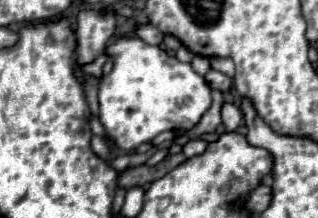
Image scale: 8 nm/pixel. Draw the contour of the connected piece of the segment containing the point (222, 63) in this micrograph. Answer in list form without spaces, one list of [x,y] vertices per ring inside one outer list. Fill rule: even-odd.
[[[210,58],[210,64],[212,64],[212,68],[214,70],[220,70],[220,72],[224,72],[224,74],[230,74],[230,76],[234,76],[234,62],[230,60],[230,58]]]

